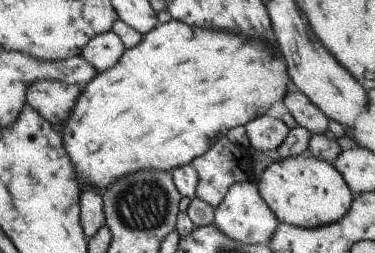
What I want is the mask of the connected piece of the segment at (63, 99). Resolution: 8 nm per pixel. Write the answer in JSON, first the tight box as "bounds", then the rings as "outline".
{"bounds":[25,80,81,124],"outline":[[[38,80],[26,88],[25,103],[47,122],[62,124],[69,118],[80,92],[81,87],[74,84]]]}

